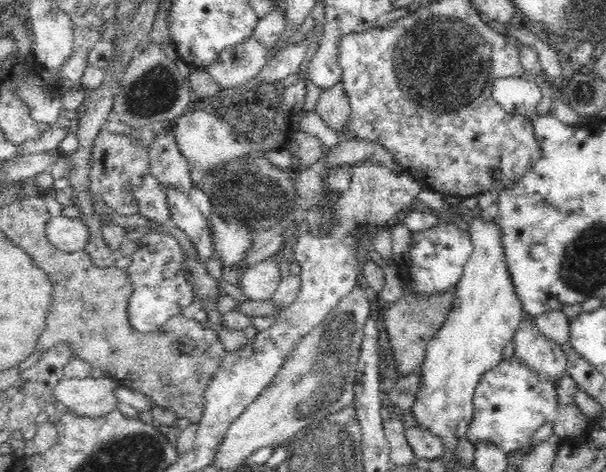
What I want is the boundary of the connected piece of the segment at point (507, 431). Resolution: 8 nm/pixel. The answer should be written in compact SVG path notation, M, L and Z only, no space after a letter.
M515 357L484 373L475 389L473 406L474 417L467 434L469 441L474 445L498 445L506 454L526 448L533 433L546 423L553 424L553 432L560 438L574 438L588 429L589 417L576 403L558 406L556 383L542 379Z

